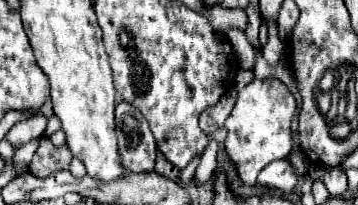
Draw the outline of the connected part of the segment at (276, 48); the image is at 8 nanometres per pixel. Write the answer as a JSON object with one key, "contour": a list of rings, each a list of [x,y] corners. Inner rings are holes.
{"contour":[[[266,20],[268,24],[268,42],[266,46],[262,48],[262,54],[266,58],[266,62],[270,66],[276,66],[278,60],[282,58],[282,52],[284,52],[284,42],[280,40],[278,36],[278,26],[276,26],[276,20]]]}

